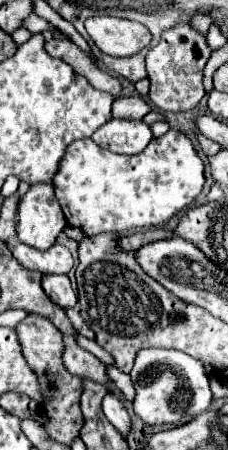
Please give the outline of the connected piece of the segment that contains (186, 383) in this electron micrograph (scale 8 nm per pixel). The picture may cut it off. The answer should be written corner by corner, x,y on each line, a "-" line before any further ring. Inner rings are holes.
142,349
138,353
132,381
136,389
134,411
148,425
170,425
178,427
192,421
198,413
206,411
212,401
210,379
202,365
182,351
174,349

